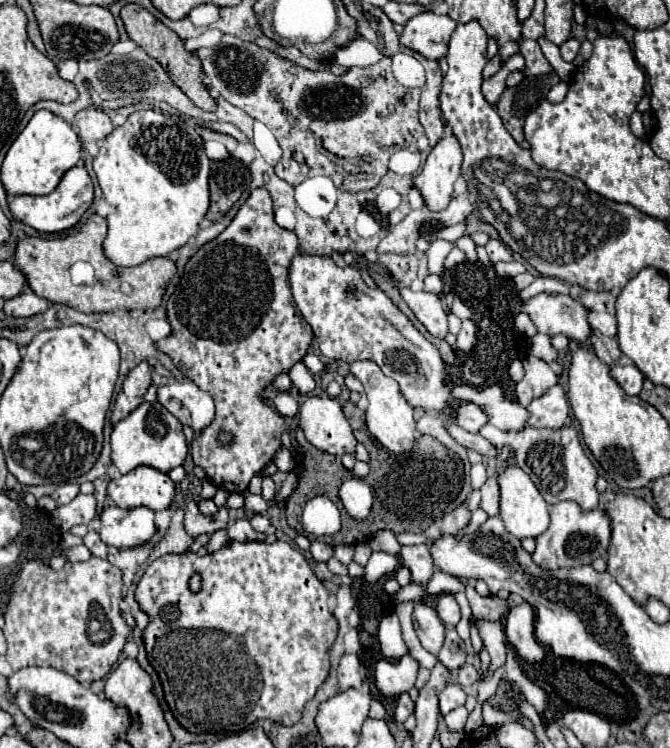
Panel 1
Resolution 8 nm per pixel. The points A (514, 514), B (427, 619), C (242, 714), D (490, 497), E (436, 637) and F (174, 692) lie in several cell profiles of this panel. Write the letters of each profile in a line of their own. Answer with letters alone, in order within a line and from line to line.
A
B E
C F
D

